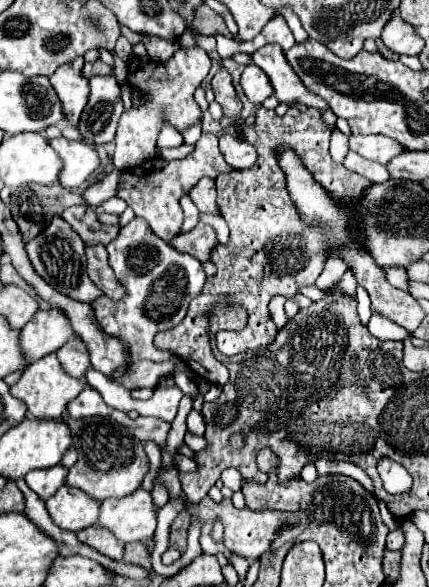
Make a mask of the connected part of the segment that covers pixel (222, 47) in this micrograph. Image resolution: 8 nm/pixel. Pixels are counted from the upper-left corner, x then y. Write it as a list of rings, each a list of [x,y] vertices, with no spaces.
[[[215,34],[215,40],[217,40],[217,52],[221,58],[231,58],[235,52],[239,52],[241,44],[233,38],[225,38],[221,34]]]

